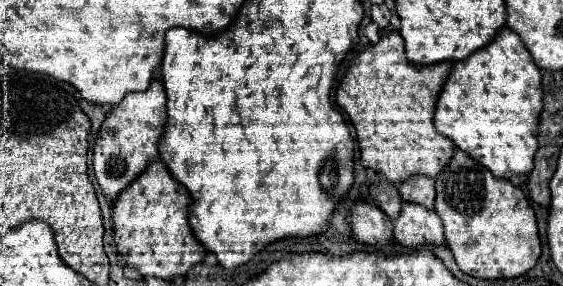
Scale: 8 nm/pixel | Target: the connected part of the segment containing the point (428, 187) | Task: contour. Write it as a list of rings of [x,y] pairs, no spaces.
[[[411,177],[405,183],[399,185],[399,193],[403,197],[403,201],[409,203],[417,203],[423,205],[425,209],[433,209],[435,203],[435,181],[431,177]]]

